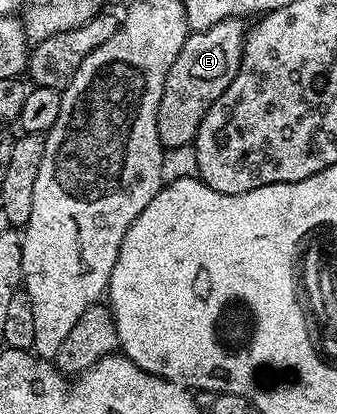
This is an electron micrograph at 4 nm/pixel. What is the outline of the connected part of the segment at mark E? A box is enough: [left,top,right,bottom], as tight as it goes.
[158,18,246,148]

